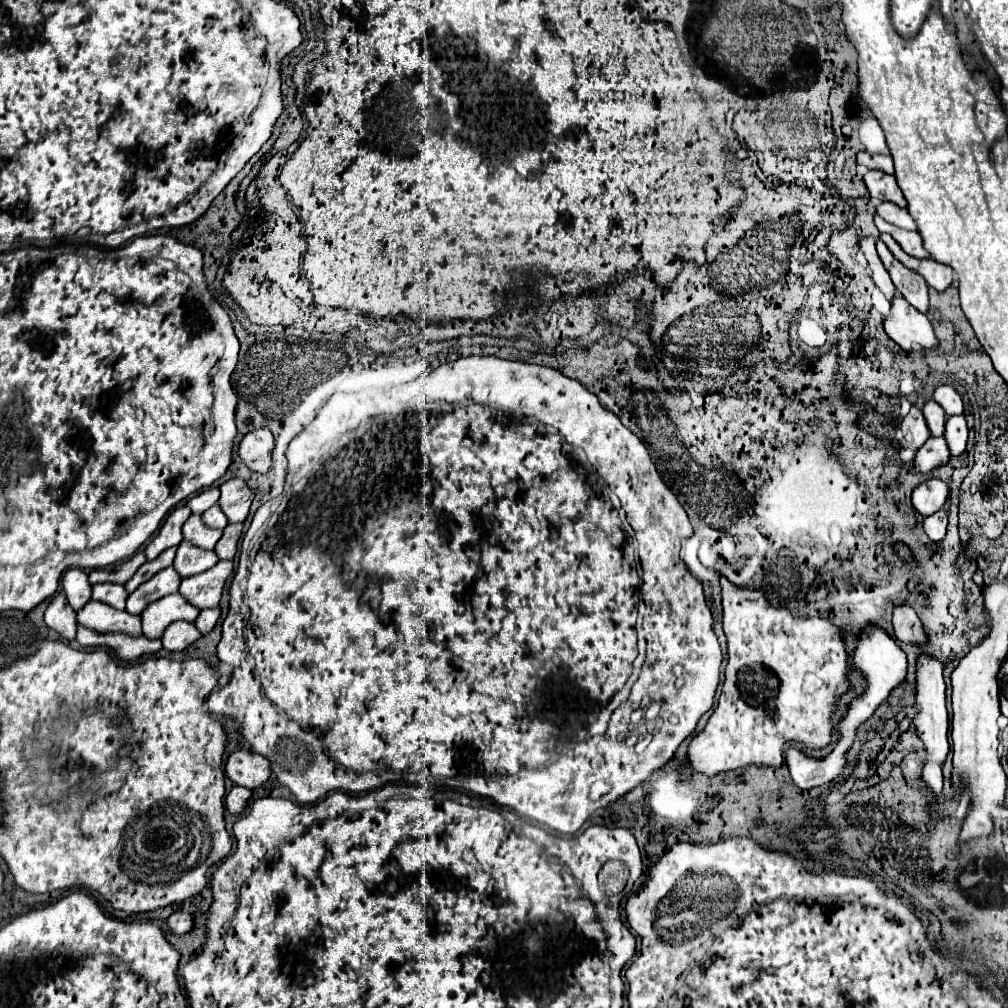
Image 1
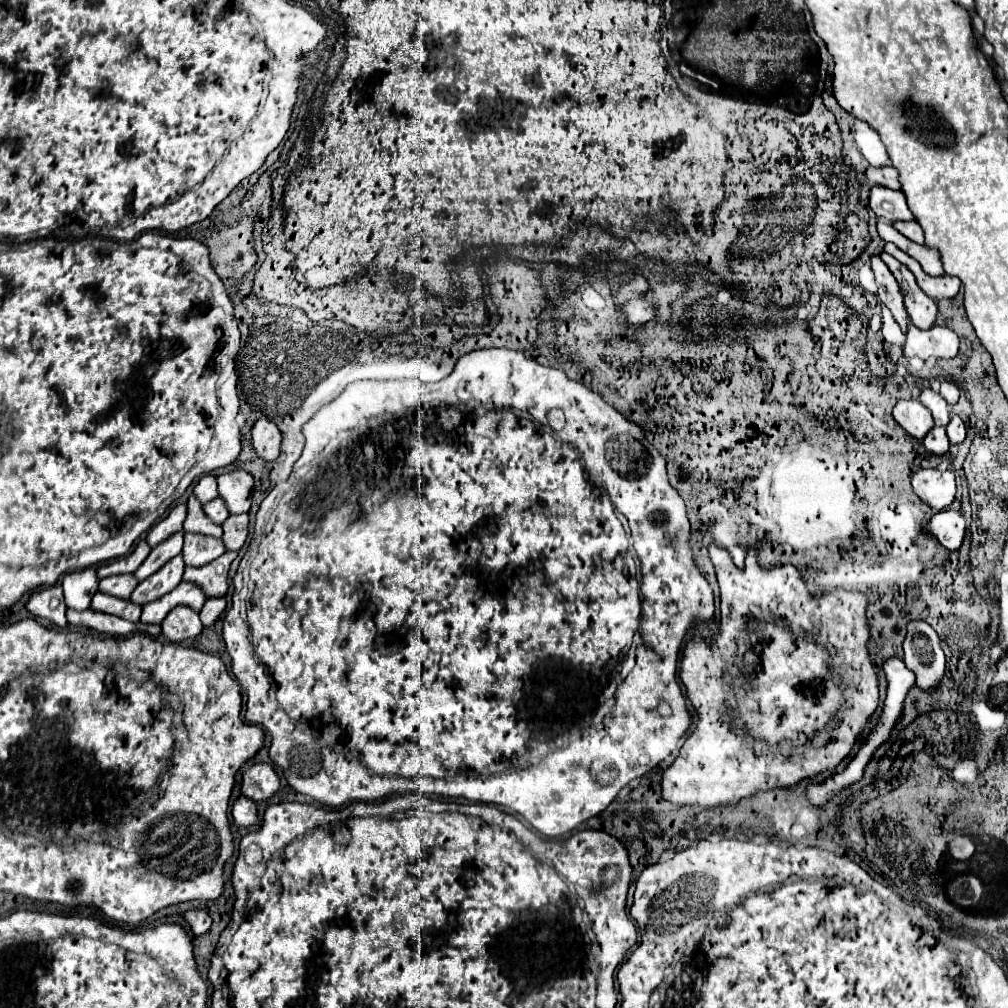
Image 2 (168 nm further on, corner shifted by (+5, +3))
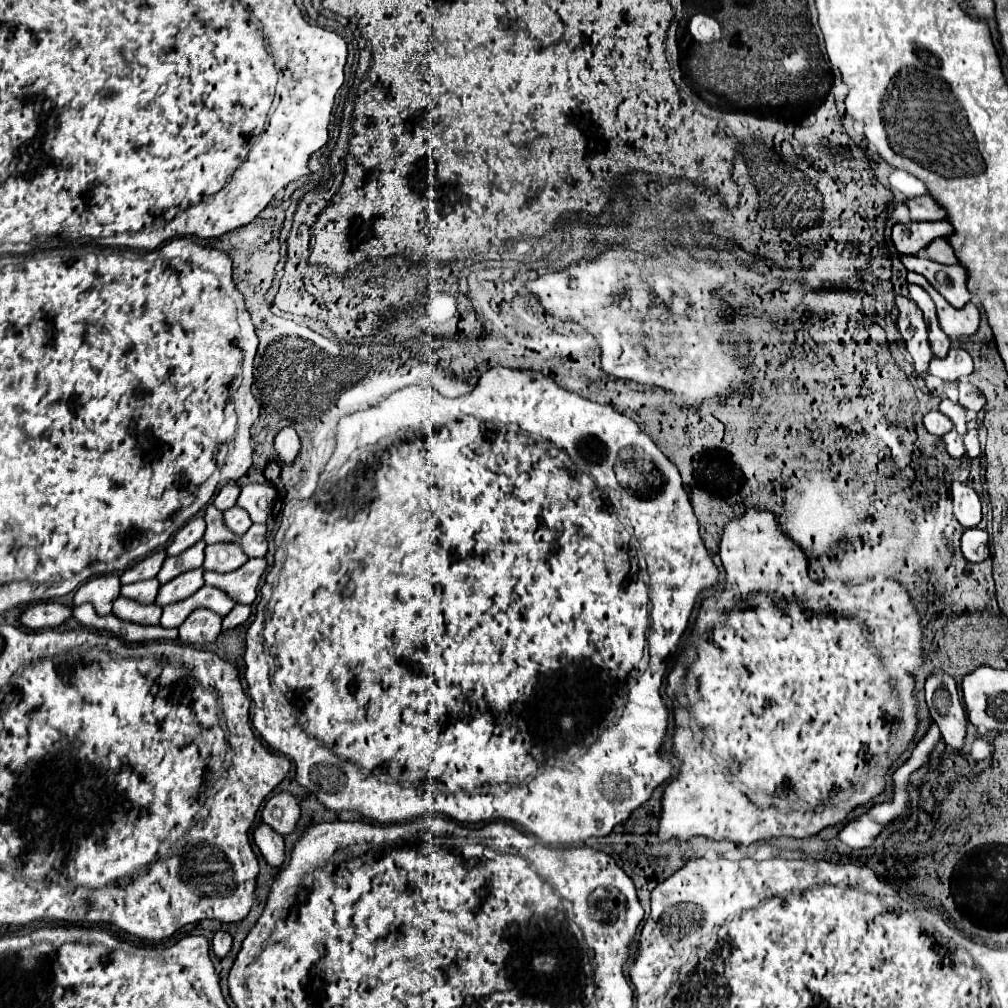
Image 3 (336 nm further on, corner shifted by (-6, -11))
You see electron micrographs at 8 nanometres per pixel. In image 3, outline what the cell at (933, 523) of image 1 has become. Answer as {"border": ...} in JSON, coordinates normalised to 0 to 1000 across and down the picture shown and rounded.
{"border":[[[957,525],[957,529],[953,531],[953,549],[959,557],[975,557],[981,553],[981,545],[979,545],[979,527],[977,525]]]}

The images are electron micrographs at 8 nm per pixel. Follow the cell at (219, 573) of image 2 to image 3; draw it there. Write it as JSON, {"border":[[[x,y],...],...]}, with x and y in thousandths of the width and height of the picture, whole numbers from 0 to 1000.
{"border":[[[247,555],[241,563],[229,566],[229,568],[209,568],[205,566],[201,570],[203,580],[215,582],[223,586],[233,598],[251,598],[255,592],[257,574],[263,568],[265,557],[263,555]]]}

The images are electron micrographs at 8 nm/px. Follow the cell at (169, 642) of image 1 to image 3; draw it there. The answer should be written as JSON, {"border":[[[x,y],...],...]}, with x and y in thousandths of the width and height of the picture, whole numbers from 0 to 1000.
{"border":[[[193,604],[178,622],[178,636],[186,640],[205,640],[219,628],[219,612],[207,604]]]}

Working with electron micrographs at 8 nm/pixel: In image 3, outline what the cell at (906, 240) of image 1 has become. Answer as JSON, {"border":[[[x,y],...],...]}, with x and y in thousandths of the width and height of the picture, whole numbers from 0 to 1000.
{"border":[[[892,253],[898,267],[916,273],[945,305],[955,305],[963,299],[963,291],[957,285],[959,271],[953,263],[934,263],[914,253]]]}

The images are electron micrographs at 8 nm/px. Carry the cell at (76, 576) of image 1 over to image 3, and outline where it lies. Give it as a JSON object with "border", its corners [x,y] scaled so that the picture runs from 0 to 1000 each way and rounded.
{"border":[[[116,570],[94,572],[76,584],[72,600],[78,602],[78,598],[90,598],[96,610],[108,610],[112,596],[118,592],[118,584],[120,578]]]}

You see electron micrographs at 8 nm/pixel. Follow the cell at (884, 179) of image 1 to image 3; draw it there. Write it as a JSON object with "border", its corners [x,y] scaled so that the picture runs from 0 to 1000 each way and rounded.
{"border":[[[902,219],[902,221],[888,221],[884,227],[884,237],[892,251],[910,251],[926,237],[939,235],[943,231],[945,225],[939,219],[936,221]]]}

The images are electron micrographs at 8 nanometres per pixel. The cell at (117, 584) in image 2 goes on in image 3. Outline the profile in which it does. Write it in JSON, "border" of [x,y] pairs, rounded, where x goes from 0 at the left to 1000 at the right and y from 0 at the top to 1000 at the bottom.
{"border":[[[148,574],[148,576],[122,580],[120,582],[120,592],[134,594],[136,598],[152,598],[154,592],[156,592],[156,586],[158,586],[158,576],[156,574]]]}

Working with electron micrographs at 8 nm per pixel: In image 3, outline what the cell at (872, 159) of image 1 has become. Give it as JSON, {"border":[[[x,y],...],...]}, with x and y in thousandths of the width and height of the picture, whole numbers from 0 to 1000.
{"border":[[[922,193],[904,195],[904,197],[898,199],[898,203],[902,205],[902,211],[904,211],[906,219],[930,219],[930,217],[938,217],[938,209]]]}

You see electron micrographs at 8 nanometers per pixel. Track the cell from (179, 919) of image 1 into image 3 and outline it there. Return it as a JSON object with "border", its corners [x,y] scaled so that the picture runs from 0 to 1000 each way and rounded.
{"border":[[[213,924],[209,938],[211,938],[211,945],[215,949],[223,949],[229,941],[229,928],[223,926],[223,924]]]}

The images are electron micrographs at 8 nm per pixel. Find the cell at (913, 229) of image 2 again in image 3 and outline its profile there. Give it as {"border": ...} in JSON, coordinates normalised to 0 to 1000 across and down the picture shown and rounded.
{"border":[[[928,237],[928,241],[922,241],[916,247],[916,253],[920,257],[930,259],[930,261],[936,261],[936,263],[947,263],[949,261],[947,251],[943,249],[943,245],[941,245],[941,241],[938,237]]]}

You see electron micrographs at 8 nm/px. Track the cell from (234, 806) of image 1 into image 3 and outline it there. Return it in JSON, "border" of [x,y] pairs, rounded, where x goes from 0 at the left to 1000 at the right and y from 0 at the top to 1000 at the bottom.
{"border":[[[257,816],[251,824],[251,834],[269,860],[277,860],[283,854],[281,830],[275,824],[271,824],[267,818]]]}

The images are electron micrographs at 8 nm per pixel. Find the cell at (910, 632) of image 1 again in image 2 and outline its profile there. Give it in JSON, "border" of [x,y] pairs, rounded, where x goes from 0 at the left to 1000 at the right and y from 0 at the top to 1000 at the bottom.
{"border":[[[903,616],[897,636],[897,658],[909,670],[909,680],[925,688],[937,674],[938,654],[929,626],[917,616]]]}

